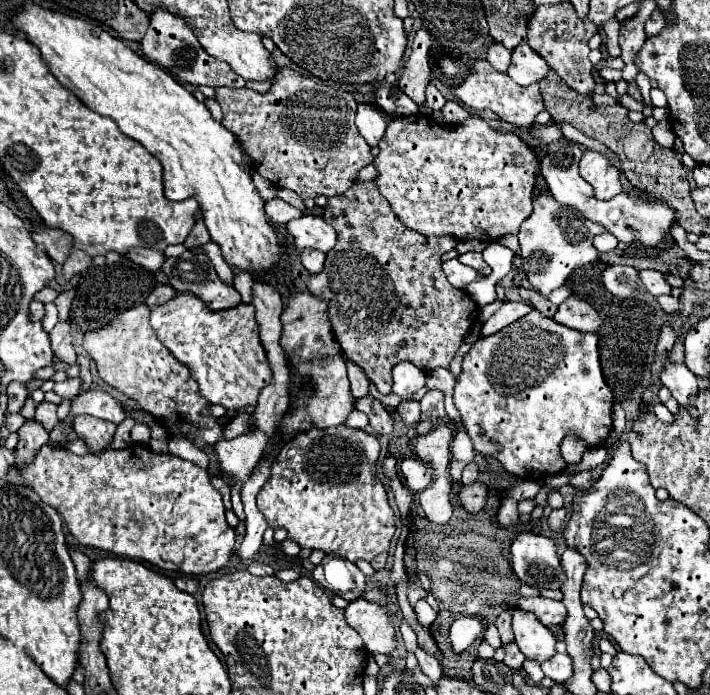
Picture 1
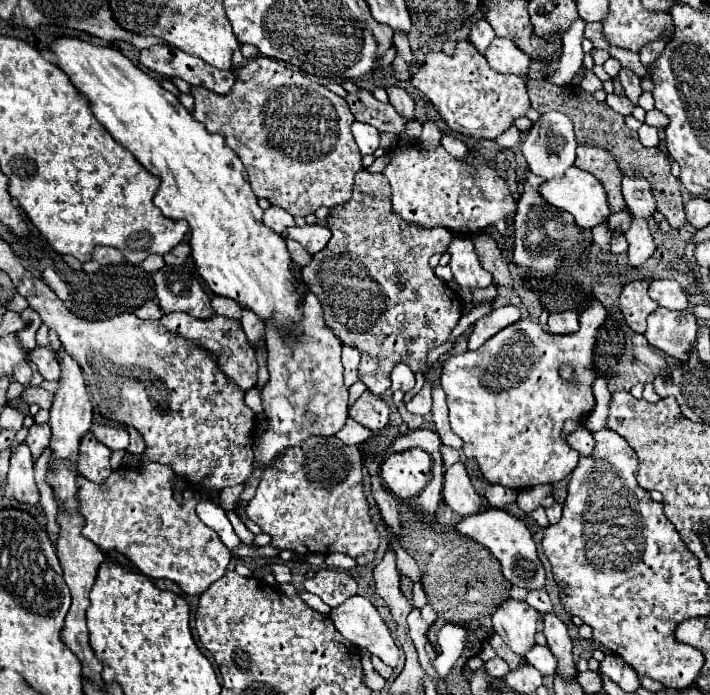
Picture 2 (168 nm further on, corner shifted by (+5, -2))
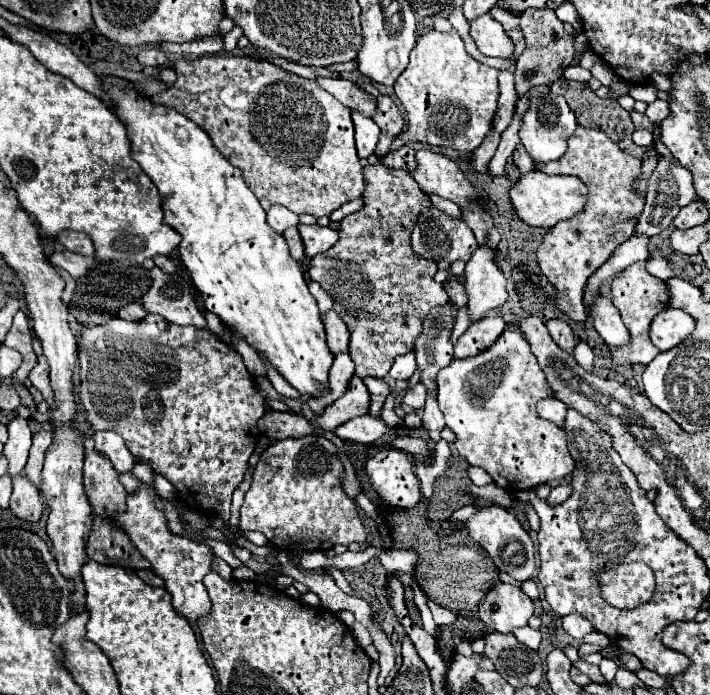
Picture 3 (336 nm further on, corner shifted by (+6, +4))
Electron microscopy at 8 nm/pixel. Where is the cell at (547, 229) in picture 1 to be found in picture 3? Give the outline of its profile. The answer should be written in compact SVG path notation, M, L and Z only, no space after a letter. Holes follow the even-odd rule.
M516 144L512 158L514 158L514 164L518 166L518 170L520 170L522 174L526 174L526 172L534 170L534 160L530 158L530 154L526 152L526 148L524 148L522 144Z

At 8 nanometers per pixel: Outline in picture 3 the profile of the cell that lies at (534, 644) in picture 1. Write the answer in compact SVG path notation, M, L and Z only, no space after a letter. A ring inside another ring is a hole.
M496 582L492 590L486 592L478 604L480 620L496 632L512 632L514 628L526 626L528 618L534 614L532 600L512 584Z

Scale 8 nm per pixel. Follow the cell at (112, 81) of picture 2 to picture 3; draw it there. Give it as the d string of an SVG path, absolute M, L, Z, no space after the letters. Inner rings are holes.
M102 76L102 84L106 90L110 90L112 94L112 102L114 102L114 110L118 114L118 118L126 124L126 130L128 130L128 138L132 142L132 156L140 162L142 170L148 174L148 178L156 184L158 192L162 194L162 200L164 200L164 224L172 226L180 236L182 236L182 242L178 246L178 252L180 252L180 260L182 264L186 266L186 270L190 272L190 278L196 286L196 290L200 292L202 300L204 300L204 308L212 314L216 314L220 318L220 322L236 336L236 338L242 338L248 346L252 346L258 354L262 354L270 366L292 386L296 388L300 394L306 394L306 396L312 396L312 398L320 398L324 396L328 390L326 390L326 384L328 384L328 370L334 362L334 354L332 350L328 348L326 344L326 334L324 334L324 324L320 320L320 312L318 312L318 306L316 306L316 300L312 298L312 294L308 292L308 284L304 280L304 274L302 274L302 268L300 268L300 262L296 262L290 254L288 254L288 248L286 248L286 242L282 238L282 234L274 232L268 224L266 224L266 212L262 210L258 198L252 194L252 190L246 186L246 182L242 180L242 172L238 172L238 168L234 168L220 152L216 152L212 140L206 136L206 132L202 132L202 128L198 128L196 124L192 124L192 120L188 120L186 116L174 112L174 108L166 108L166 106L152 106L146 100L142 100L140 96L134 96L134 92L122 92L122 88L126 88L126 80L122 78L114 78L114 76Z

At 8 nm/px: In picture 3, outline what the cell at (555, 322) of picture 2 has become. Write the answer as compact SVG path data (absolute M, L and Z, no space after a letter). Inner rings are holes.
M548 320L546 326L548 326L548 332L550 332L552 340L554 340L564 352L572 354L576 342L574 342L572 328L568 326L568 322L564 322L564 320Z

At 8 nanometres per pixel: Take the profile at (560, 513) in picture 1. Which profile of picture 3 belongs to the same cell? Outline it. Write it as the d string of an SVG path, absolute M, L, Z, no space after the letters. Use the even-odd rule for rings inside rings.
M556 486L556 488L552 488L552 492L550 492L550 496L548 496L546 502L550 502L552 506L558 506L564 500L568 500L570 494L572 494L572 486Z

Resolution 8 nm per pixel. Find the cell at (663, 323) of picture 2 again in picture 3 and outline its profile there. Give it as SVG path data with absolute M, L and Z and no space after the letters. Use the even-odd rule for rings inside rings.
M678 308L662 310L650 326L650 340L660 350L670 350L694 332L694 320Z

